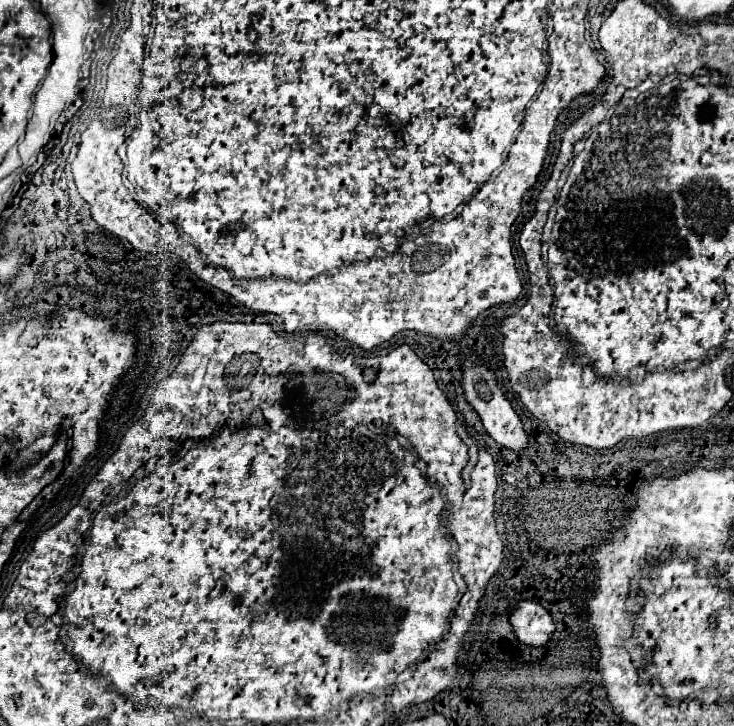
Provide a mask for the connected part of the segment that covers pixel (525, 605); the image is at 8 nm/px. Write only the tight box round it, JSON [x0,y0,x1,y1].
[511,600,555,647]

